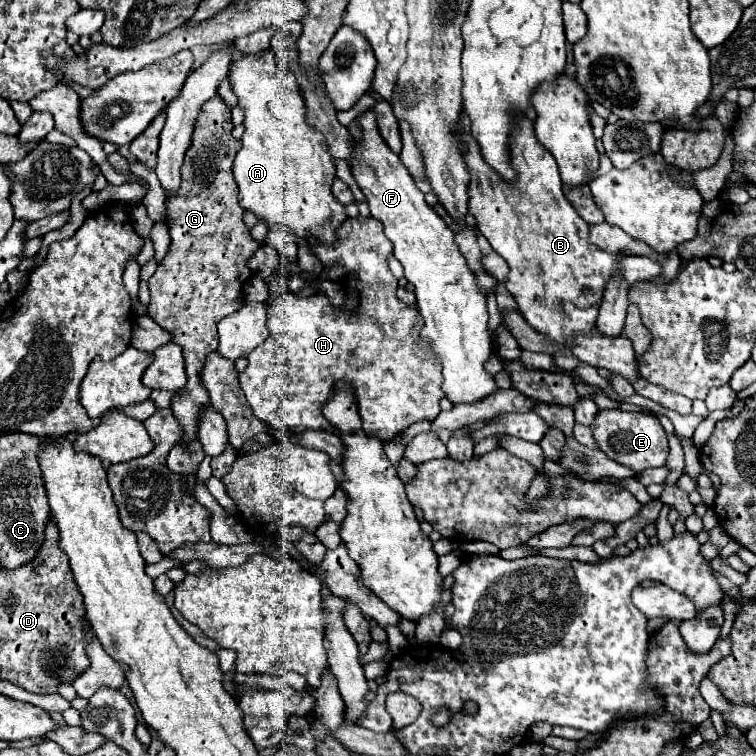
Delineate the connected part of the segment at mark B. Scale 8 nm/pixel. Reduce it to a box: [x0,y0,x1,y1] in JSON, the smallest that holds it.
[461,113,661,351]

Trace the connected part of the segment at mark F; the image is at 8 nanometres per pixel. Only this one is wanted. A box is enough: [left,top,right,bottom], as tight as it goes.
[349,111,499,405]

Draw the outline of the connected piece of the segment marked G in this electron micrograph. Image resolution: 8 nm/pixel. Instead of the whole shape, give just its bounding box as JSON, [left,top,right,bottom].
[149,95,261,443]

